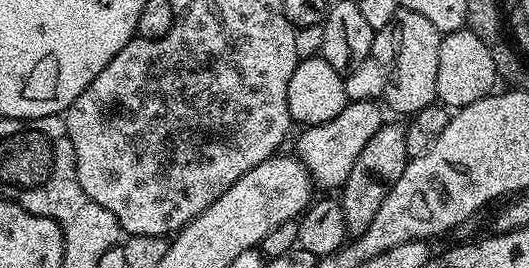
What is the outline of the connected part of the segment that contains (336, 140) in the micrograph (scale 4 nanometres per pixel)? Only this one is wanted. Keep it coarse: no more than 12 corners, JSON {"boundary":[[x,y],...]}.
{"boundary":[[376,101],[300,131],[295,154],[314,187],[344,186],[383,124]]}

